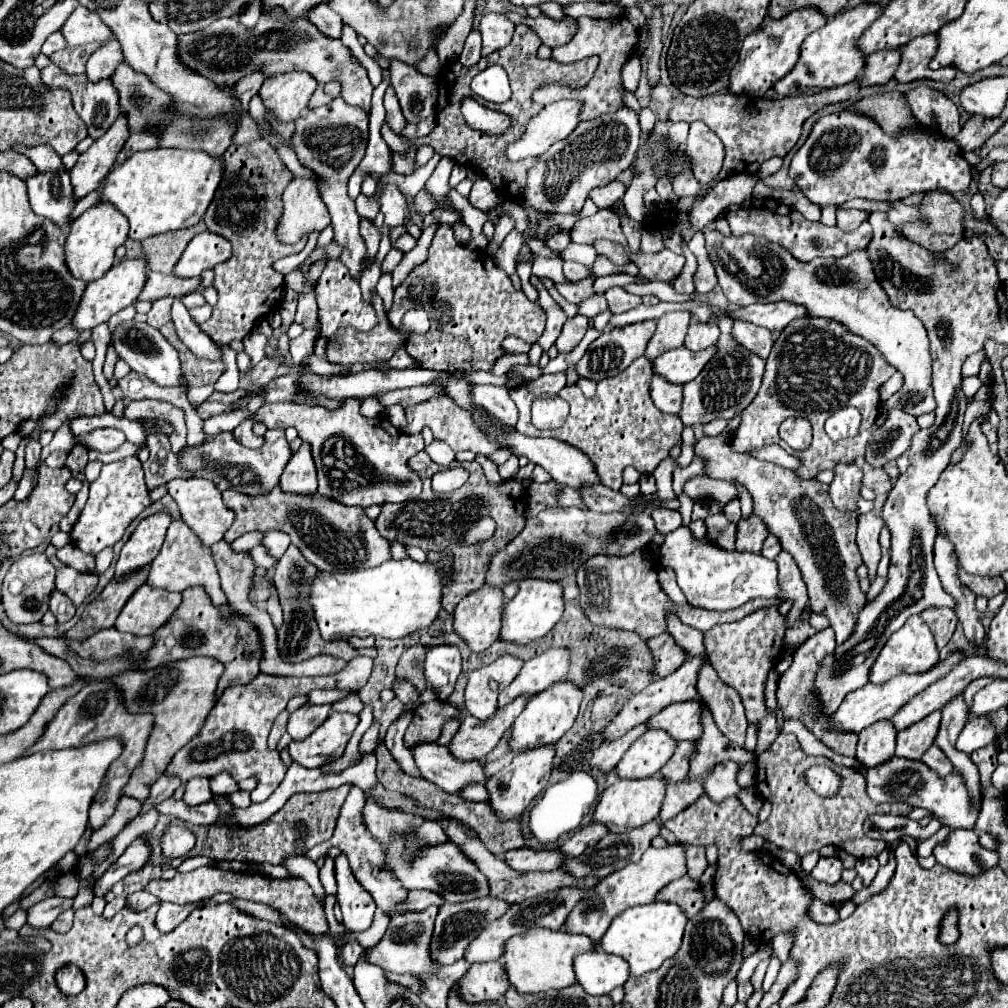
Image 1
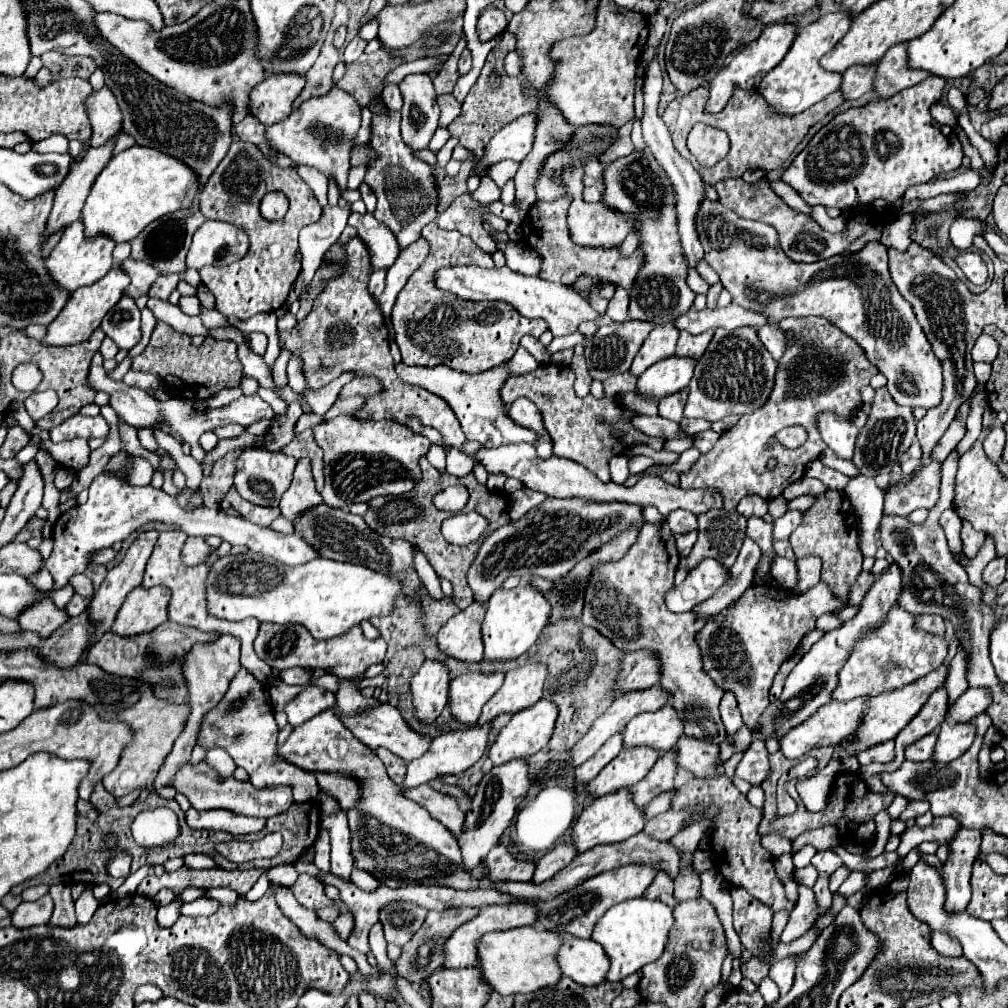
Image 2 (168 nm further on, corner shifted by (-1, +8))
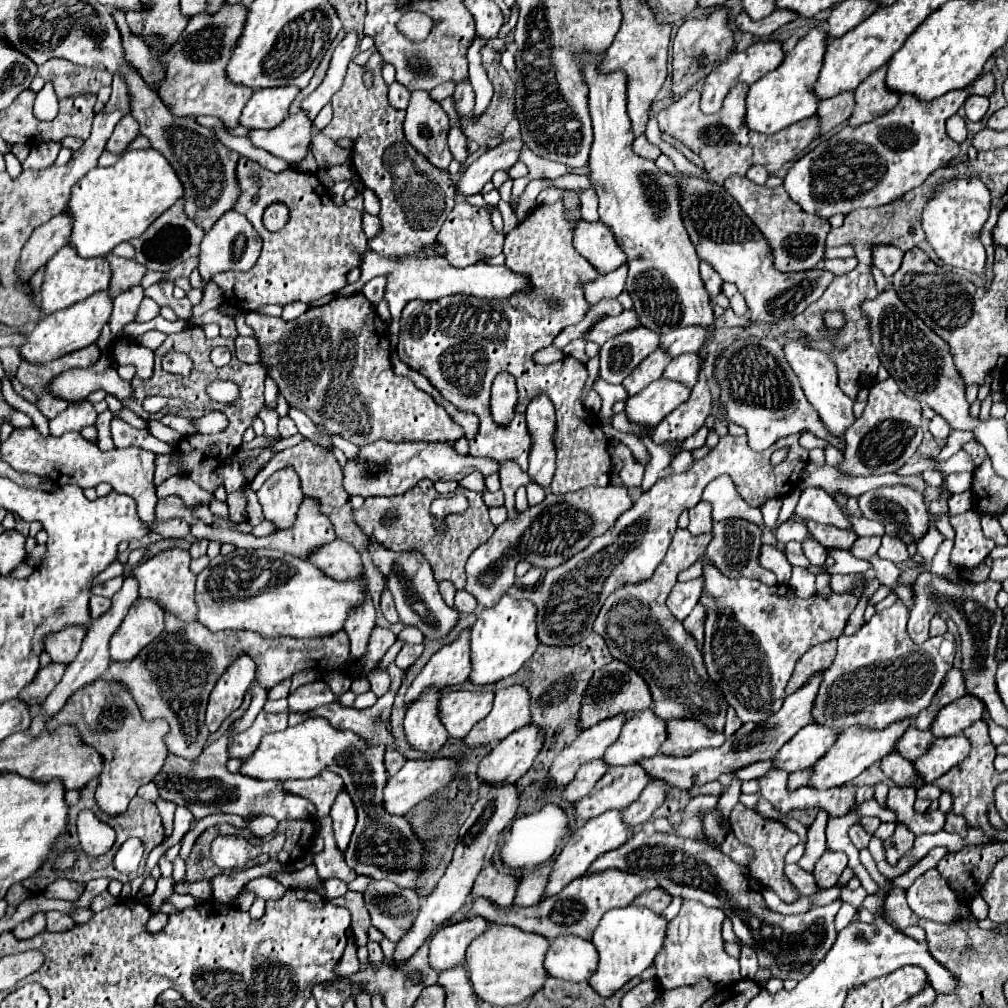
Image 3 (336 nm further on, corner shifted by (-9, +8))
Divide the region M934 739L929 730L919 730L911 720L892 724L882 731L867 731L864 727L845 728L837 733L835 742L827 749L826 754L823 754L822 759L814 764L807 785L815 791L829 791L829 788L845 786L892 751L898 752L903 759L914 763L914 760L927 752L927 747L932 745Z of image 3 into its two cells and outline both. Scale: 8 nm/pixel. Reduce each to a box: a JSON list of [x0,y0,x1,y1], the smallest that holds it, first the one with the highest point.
[[808,720,911,791],[894,724,935,763]]

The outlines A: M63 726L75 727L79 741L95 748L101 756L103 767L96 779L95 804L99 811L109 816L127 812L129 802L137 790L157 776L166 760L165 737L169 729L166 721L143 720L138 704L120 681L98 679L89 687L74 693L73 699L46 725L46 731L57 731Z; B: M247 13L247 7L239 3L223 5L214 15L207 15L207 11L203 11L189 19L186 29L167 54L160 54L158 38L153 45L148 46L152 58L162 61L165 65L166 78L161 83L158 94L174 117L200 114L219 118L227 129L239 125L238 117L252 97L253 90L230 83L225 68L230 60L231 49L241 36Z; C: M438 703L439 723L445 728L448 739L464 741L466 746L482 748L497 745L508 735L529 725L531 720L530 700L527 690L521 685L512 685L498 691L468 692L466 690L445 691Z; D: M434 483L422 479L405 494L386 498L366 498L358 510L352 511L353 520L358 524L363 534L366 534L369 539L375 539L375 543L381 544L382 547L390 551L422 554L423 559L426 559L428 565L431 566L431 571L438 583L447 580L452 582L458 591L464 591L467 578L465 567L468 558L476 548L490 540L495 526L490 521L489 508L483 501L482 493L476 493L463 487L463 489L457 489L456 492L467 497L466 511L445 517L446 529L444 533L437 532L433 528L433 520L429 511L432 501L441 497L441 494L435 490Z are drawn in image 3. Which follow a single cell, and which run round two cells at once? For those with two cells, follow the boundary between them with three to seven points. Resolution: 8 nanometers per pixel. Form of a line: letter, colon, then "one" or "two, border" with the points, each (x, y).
A: one
B: one
C: two, border (495, 691), (492, 707), (489, 712), (463, 739)
D: one

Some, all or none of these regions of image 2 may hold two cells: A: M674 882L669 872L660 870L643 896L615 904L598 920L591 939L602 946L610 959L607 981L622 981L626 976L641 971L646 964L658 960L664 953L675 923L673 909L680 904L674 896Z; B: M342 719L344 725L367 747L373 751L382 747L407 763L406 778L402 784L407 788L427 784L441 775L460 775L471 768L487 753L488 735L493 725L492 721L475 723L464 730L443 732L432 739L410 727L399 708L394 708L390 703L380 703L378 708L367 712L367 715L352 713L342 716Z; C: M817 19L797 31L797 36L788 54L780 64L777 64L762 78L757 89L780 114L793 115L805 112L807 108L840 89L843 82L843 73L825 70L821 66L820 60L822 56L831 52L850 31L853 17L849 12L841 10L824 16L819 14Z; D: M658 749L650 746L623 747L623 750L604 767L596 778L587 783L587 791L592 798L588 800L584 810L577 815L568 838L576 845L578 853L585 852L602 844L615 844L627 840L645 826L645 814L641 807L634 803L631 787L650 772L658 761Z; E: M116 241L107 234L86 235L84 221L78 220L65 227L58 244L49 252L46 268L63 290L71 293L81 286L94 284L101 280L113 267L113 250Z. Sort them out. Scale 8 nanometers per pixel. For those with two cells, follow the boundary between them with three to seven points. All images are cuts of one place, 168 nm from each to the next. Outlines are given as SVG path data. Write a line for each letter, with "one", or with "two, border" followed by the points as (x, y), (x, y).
A: two, border (642, 896), (649, 899), (660, 899), (672, 909)
B: two, border (433, 739), (429, 747), (419, 757), (411, 759), (407, 763)
C: one
D: two, border (630, 787), (619, 787), (608, 793), (592, 797)
E: one

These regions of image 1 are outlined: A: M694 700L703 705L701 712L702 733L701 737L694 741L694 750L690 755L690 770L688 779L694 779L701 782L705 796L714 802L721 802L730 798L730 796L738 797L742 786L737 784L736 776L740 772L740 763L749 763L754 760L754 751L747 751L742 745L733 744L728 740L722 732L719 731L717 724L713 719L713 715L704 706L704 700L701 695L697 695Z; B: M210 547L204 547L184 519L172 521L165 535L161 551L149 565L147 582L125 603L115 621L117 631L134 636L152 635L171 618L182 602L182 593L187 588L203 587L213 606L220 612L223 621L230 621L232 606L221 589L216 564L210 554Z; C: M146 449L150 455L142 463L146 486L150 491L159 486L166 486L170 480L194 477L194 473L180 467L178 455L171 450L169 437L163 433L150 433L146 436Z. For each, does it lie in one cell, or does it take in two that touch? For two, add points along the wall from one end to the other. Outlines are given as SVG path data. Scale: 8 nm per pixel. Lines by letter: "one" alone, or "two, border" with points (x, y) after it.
A: two, border (738, 764), (730, 759), (724, 759), (718, 762), (701, 781)
B: two, border (146, 583), (154, 587), (181, 593)
C: one

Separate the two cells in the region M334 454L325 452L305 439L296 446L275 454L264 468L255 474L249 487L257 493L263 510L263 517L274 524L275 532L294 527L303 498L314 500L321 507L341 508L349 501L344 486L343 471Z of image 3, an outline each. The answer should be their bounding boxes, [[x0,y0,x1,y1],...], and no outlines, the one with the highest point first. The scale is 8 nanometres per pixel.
[[249,439,349,508],[258,468,304,532]]

